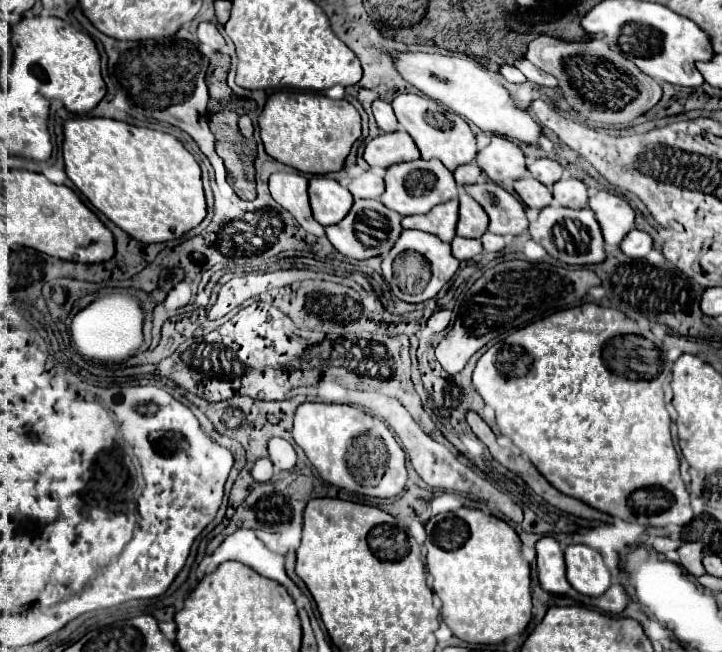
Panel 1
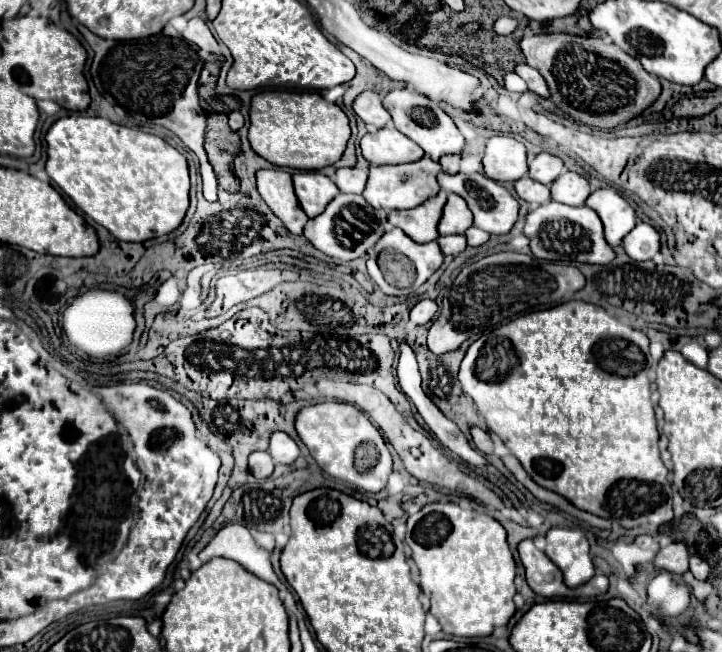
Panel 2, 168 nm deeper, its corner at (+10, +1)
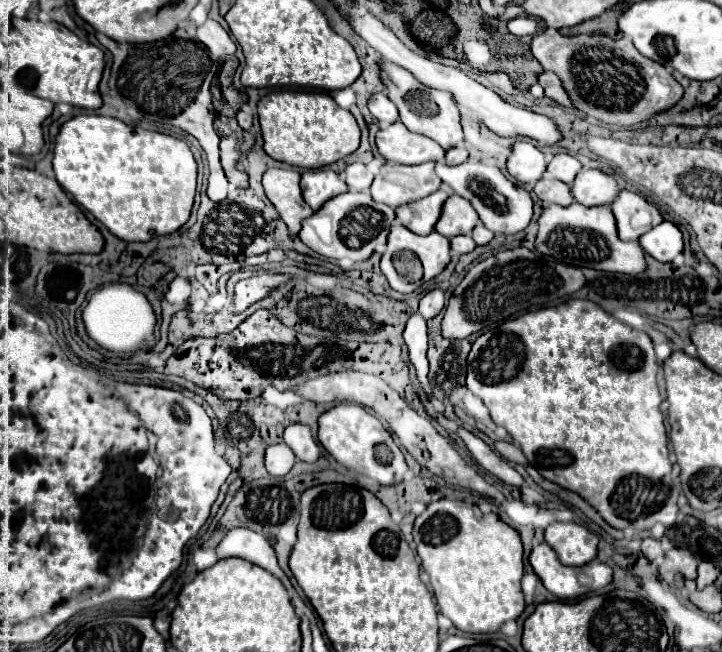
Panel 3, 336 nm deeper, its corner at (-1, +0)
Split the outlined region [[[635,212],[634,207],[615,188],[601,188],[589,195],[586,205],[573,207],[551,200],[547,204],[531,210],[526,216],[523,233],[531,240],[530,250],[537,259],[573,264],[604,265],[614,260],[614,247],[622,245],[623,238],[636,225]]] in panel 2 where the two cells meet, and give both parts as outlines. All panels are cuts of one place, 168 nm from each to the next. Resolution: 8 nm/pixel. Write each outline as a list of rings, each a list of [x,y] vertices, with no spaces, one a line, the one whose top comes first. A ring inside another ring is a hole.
[[[615,188],[595,190],[586,200],[586,206],[595,210],[604,228],[604,238],[612,247],[622,245],[623,238],[636,225],[636,210]]]
[[[551,200],[528,213],[523,233],[531,240],[530,250],[537,259],[591,265],[604,265],[614,260],[614,247],[604,238],[603,224],[597,212],[586,205],[573,207]]]

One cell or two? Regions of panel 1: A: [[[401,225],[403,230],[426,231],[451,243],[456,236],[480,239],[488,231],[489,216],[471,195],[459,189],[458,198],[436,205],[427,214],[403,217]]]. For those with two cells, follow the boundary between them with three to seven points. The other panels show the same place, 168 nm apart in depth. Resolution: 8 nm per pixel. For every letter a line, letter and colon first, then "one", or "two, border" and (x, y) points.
A: two, border (458, 198), (457, 217), (456, 235)

